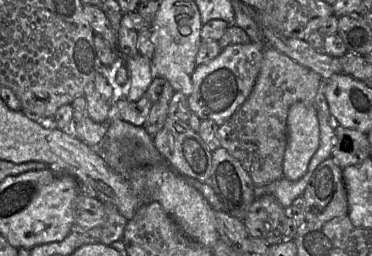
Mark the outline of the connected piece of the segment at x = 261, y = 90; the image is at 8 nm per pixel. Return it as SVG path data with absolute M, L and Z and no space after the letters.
M265 47L262 56L259 74L249 97L218 127L221 147L241 163L255 186L265 186L284 177L289 109L296 102L314 104L324 82L320 75L273 48Z

